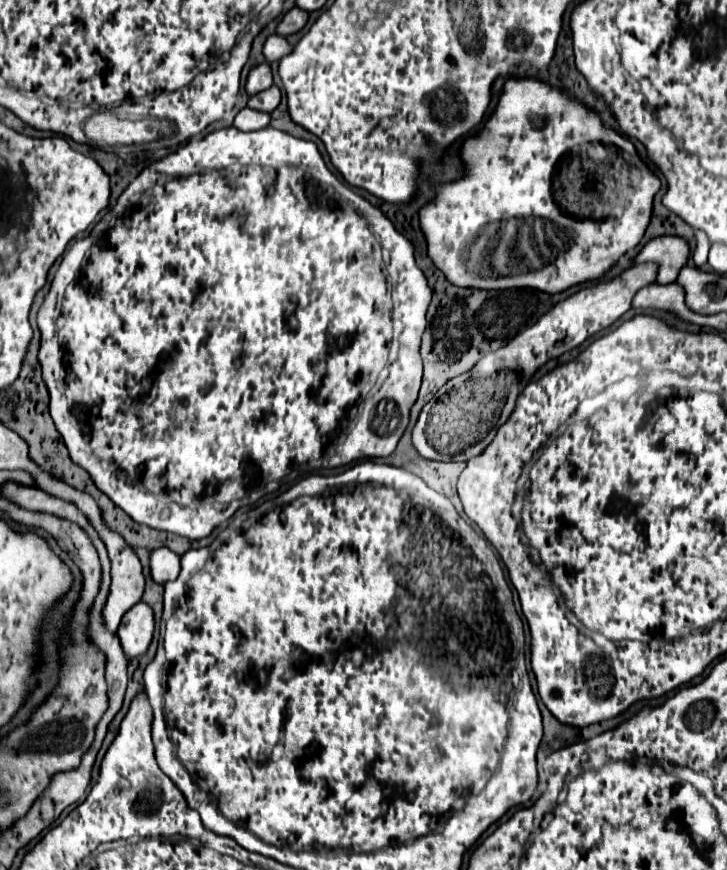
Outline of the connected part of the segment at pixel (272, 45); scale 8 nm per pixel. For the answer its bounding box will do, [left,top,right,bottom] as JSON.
[262,35,292,63]

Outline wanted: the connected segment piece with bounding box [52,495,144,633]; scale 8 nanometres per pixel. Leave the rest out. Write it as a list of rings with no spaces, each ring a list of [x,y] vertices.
[[[52,495],[52,497],[64,499],[64,501],[68,501],[68,503],[74,503],[74,505],[86,515],[86,519],[92,523],[92,527],[96,529],[96,533],[100,535],[100,539],[104,541],[104,545],[106,545],[106,549],[108,549],[110,567],[112,567],[112,569],[110,569],[112,585],[110,585],[110,593],[108,593],[108,599],[106,599],[104,609],[102,609],[102,619],[104,619],[106,629],[112,631],[112,633],[116,633],[116,629],[118,629],[120,619],[124,617],[124,613],[126,613],[128,609],[132,609],[132,607],[142,599],[142,593],[144,593],[144,573],[142,573],[142,565],[140,565],[136,553],[124,543],[124,539],[122,539],[118,533],[110,531],[110,529],[104,525],[102,515],[96,513],[96,511],[90,511],[90,505],[86,505],[86,503],[82,503],[82,501],[74,501],[72,495]]]

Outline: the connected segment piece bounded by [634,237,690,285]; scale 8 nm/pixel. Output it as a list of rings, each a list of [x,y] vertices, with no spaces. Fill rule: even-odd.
[[[656,237],[642,247],[634,257],[634,263],[656,263],[658,277],[656,283],[672,283],[678,277],[678,271],[688,259],[688,243],[682,237]]]

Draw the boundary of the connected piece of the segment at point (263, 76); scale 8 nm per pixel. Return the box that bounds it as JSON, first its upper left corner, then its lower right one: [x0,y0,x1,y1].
[246,63,272,95]

